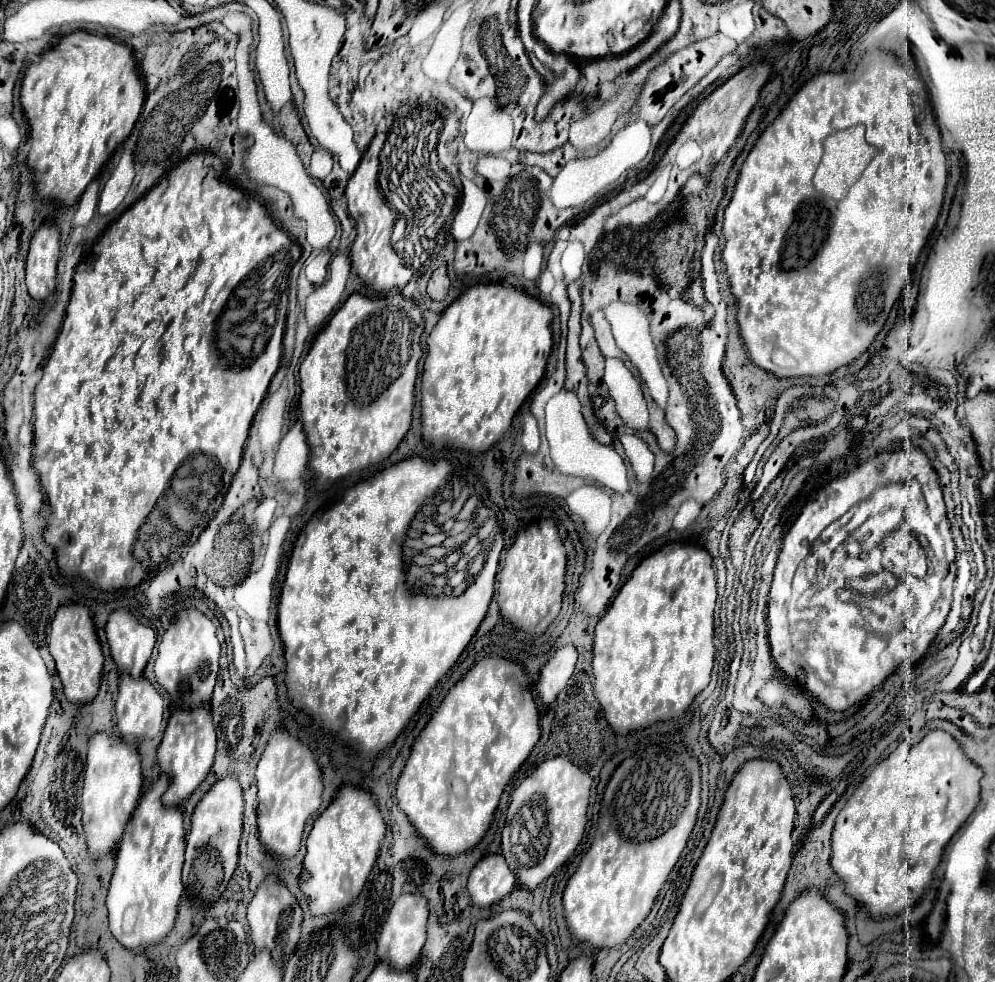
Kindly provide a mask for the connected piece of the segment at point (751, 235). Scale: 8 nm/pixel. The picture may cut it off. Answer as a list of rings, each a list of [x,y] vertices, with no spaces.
[[[878,50],[876,54],[868,54],[860,62],[860,66],[852,72],[824,72],[824,74],[810,78],[790,98],[790,102],[782,108],[782,112],[776,116],[776,120],[772,124],[768,124],[766,130],[756,140],[754,148],[750,150],[750,154],[746,156],[746,160],[742,164],[738,182],[734,186],[732,200],[730,200],[726,214],[724,214],[724,230],[722,232],[726,236],[726,246],[724,246],[722,258],[726,262],[726,270],[730,276],[732,294],[738,300],[736,320],[740,326],[740,334],[744,338],[744,344],[748,348],[752,362],[758,364],[760,368],[772,372],[774,376],[782,378],[782,376],[824,376],[824,374],[834,372],[840,366],[852,364],[856,358],[860,358],[868,350],[868,346],[872,344],[876,334],[882,330],[894,302],[898,300],[898,296],[904,288],[904,282],[910,274],[910,268],[918,262],[918,254],[924,248],[924,244],[926,244],[926,240],[928,240],[928,236],[940,216],[946,176],[948,176],[946,154],[942,150],[942,140],[940,140],[940,132],[938,132],[938,126],[936,126],[936,120],[932,114],[928,92],[924,88],[924,82],[920,78],[918,70],[914,74],[914,68],[910,68],[902,58],[894,56],[892,52]]]

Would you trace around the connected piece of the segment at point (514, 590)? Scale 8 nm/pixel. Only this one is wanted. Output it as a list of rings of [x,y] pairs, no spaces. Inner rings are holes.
[[[540,520],[518,532],[512,548],[506,554],[498,582],[498,608],[504,620],[530,634],[542,634],[560,612],[564,578],[566,578],[566,548],[560,540],[554,520]]]

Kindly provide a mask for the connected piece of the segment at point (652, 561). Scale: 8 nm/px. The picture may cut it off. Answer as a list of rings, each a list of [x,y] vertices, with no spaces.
[[[676,542],[666,544],[636,566],[628,582],[612,600],[608,612],[596,624],[596,646],[592,658],[592,670],[596,676],[594,690],[614,732],[626,734],[660,720],[680,718],[692,700],[708,686],[714,666],[714,604],[717,594],[712,556],[702,546]]]

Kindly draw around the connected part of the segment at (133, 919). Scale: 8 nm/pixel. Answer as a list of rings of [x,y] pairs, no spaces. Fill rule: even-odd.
[[[160,774],[158,780],[142,794],[118,842],[116,866],[110,880],[106,906],[110,912],[110,930],[126,948],[148,946],[162,940],[174,926],[176,908],[184,890],[180,876],[184,864],[186,830],[182,808],[162,804],[162,794],[168,790],[168,786],[168,776]]]

